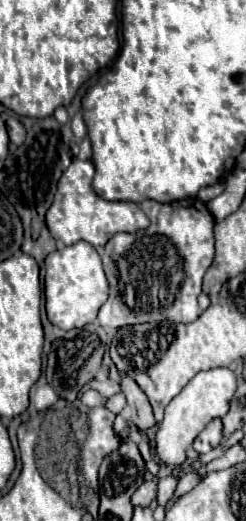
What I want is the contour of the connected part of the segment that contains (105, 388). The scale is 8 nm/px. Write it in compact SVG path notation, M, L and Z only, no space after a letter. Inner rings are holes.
M91 380L85 388L93 388L93 390L101 392L103 396L113 396L113 394L117 394L117 392L121 390L121 388L119 388L119 384L117 384L117 382L113 382L113 380L105 380L105 382Z

